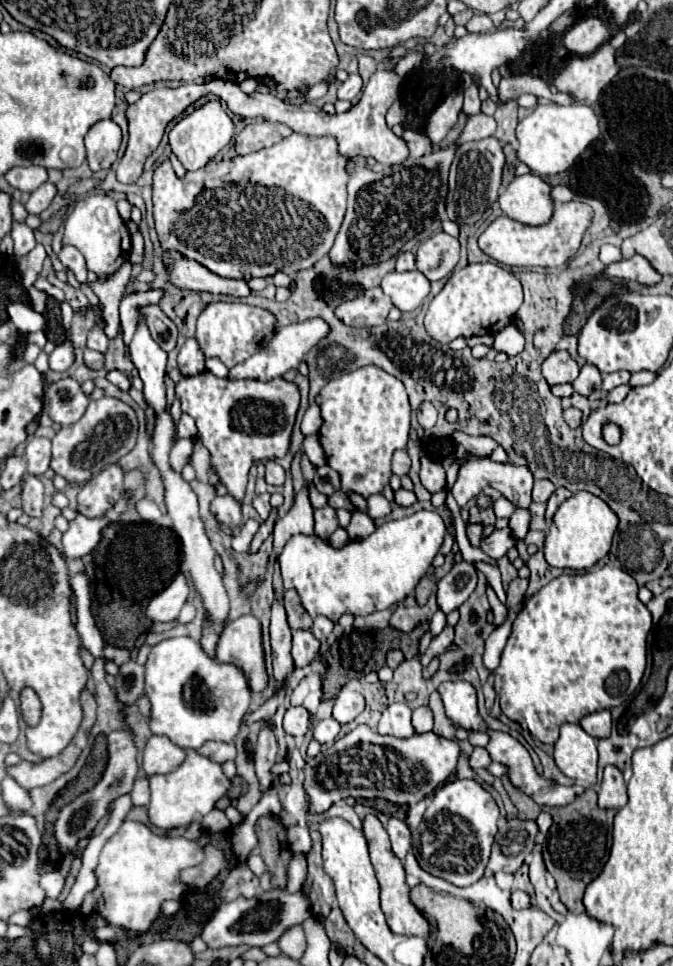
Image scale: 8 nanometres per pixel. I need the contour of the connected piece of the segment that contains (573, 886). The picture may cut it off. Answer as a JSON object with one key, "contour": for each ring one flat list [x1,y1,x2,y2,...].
{"contour":[[586,788,584,794,580,794,572,804,562,808,542,808,552,814,554,824,548,832,548,842,544,850,544,864,548,872,554,876,558,884,558,894,562,904,572,914,582,914,582,896,586,886,602,872,610,846,612,846,612,818,616,810,602,810,596,802,596,790]]}

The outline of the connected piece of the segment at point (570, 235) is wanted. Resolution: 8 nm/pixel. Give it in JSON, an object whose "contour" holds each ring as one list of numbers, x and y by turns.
{"contour":[[584,202,558,204,552,220,544,226,526,226,508,216,500,216,480,234,478,244,484,254,488,254,496,262,502,262,508,266,558,268,576,254,592,218,594,218,594,210,592,210,592,206,588,206]]}

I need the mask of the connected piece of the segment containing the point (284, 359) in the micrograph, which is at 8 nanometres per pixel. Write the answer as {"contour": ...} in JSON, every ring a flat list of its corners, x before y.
{"contour":[[308,318,306,322,300,322,298,326,280,328,266,348,262,348,260,352,256,352,248,360,236,364,230,370,228,378,234,378,234,380,240,380,240,378,256,378,256,380,278,378,278,376,286,374,288,370,298,368,298,364,308,354,308,350,312,350,320,340,324,340,324,336,328,336,328,332,330,332,330,326,328,326,328,322,324,318]]}

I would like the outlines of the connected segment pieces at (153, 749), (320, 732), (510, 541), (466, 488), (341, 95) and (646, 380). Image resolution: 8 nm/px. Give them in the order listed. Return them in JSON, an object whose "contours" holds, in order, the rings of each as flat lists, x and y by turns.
{"contours":[[[152,736,142,754,142,768,148,776,174,772,184,762,186,752,170,742,168,736]],[[326,718,326,720,320,720,318,726,314,728,314,738,320,742,320,744,332,744,340,732,340,724,334,720,334,718]],[[510,528,494,530,494,532,481,541,494,541,492,558,502,558,502,556,506,556,506,552,516,544,516,538,512,538,512,530,510,530]],[[474,458,474,460,468,460,462,468,460,468,460,474,458,474,458,480,452,488,452,494,458,502,460,508,464,508,464,504,474,498,476,494,482,492,482,488,486,486,492,486,496,490,500,490,514,506,518,508,528,508,532,498,530,498,530,492,532,492,532,482,534,482,534,476,532,472,528,472,528,468,524,466,516,466,516,464,498,464,498,462,492,462,488,458]],[[350,74,348,80,342,82,342,86,338,88,338,100,354,100,360,92,362,92,362,78,360,74]],[[642,370,642,372,632,374,632,378,630,378,630,386,644,386,644,384,650,384,654,378,656,378,656,374,654,374,654,372]]]}

